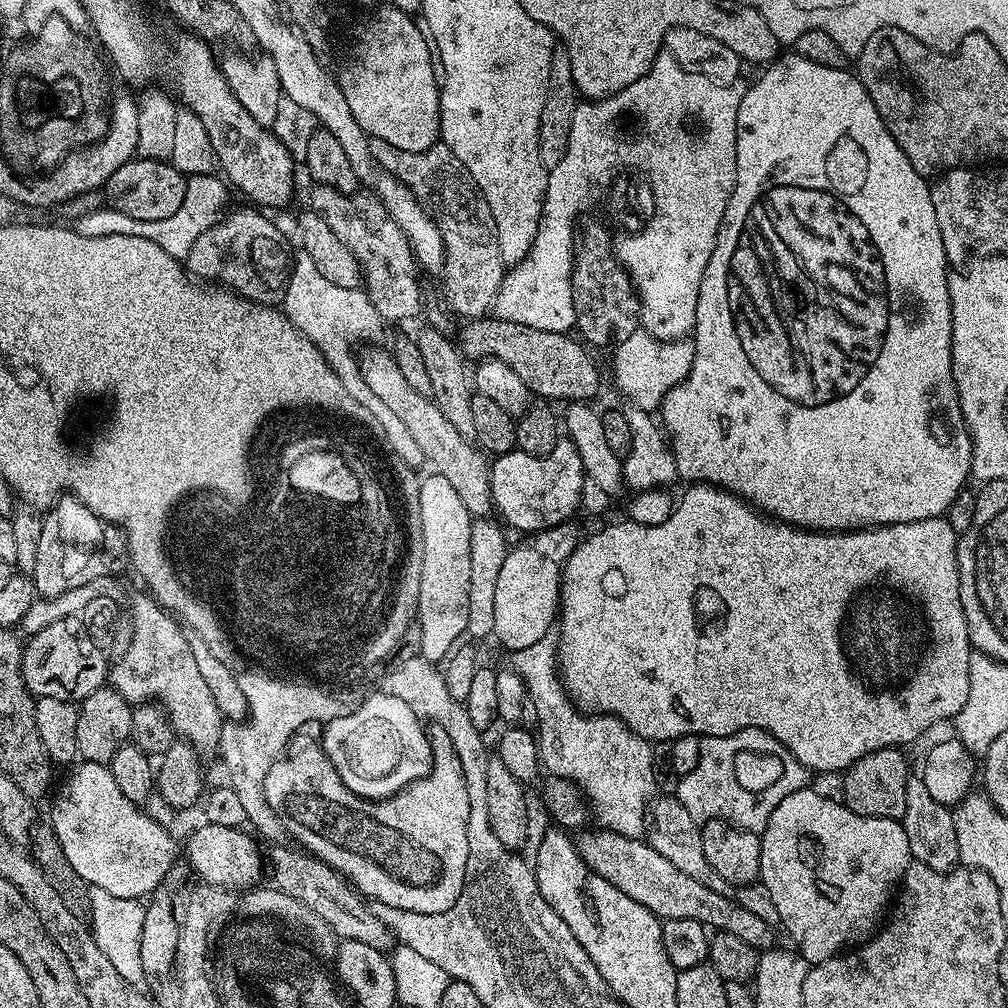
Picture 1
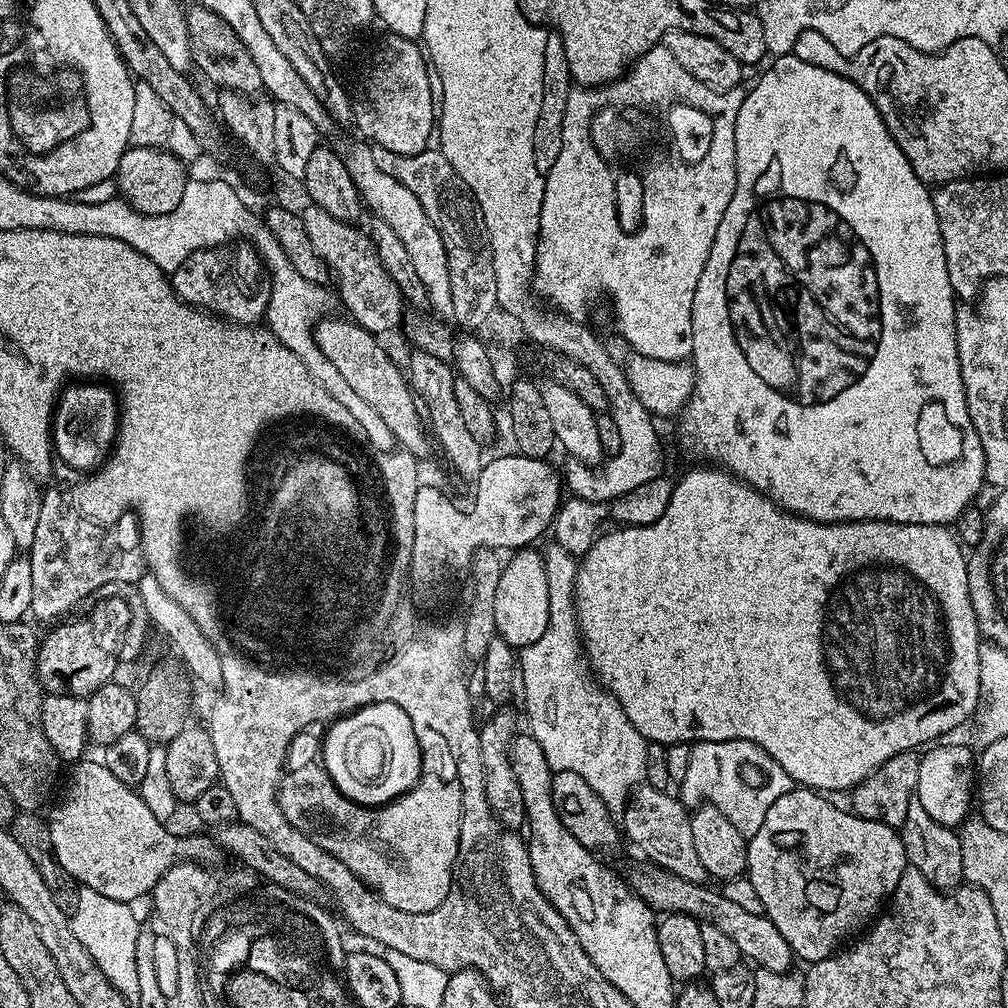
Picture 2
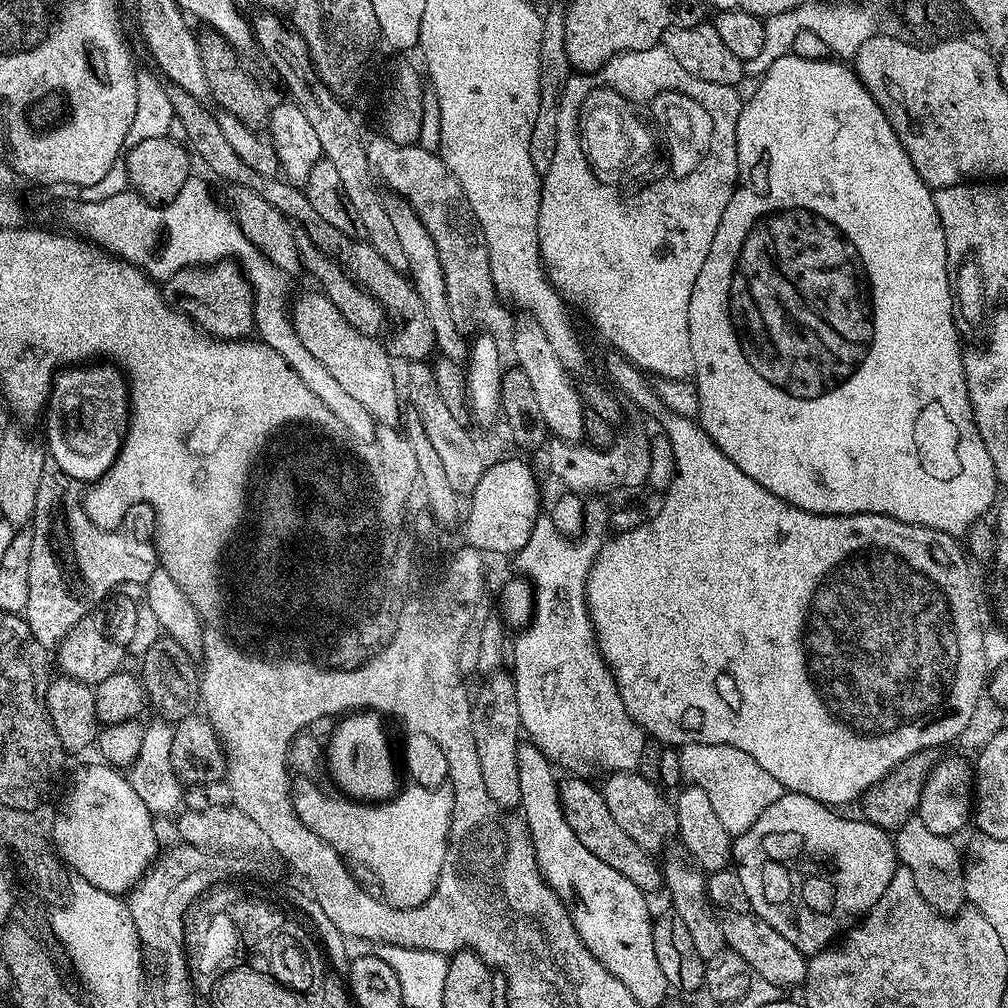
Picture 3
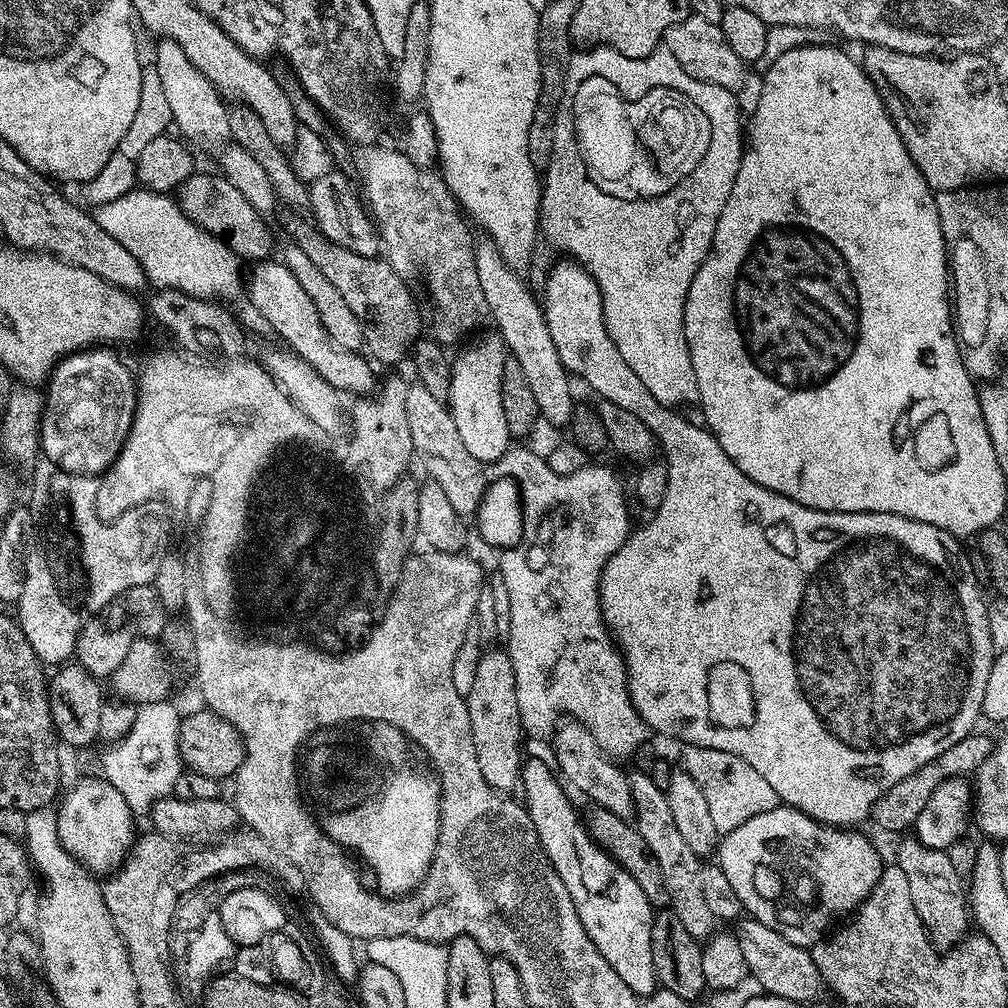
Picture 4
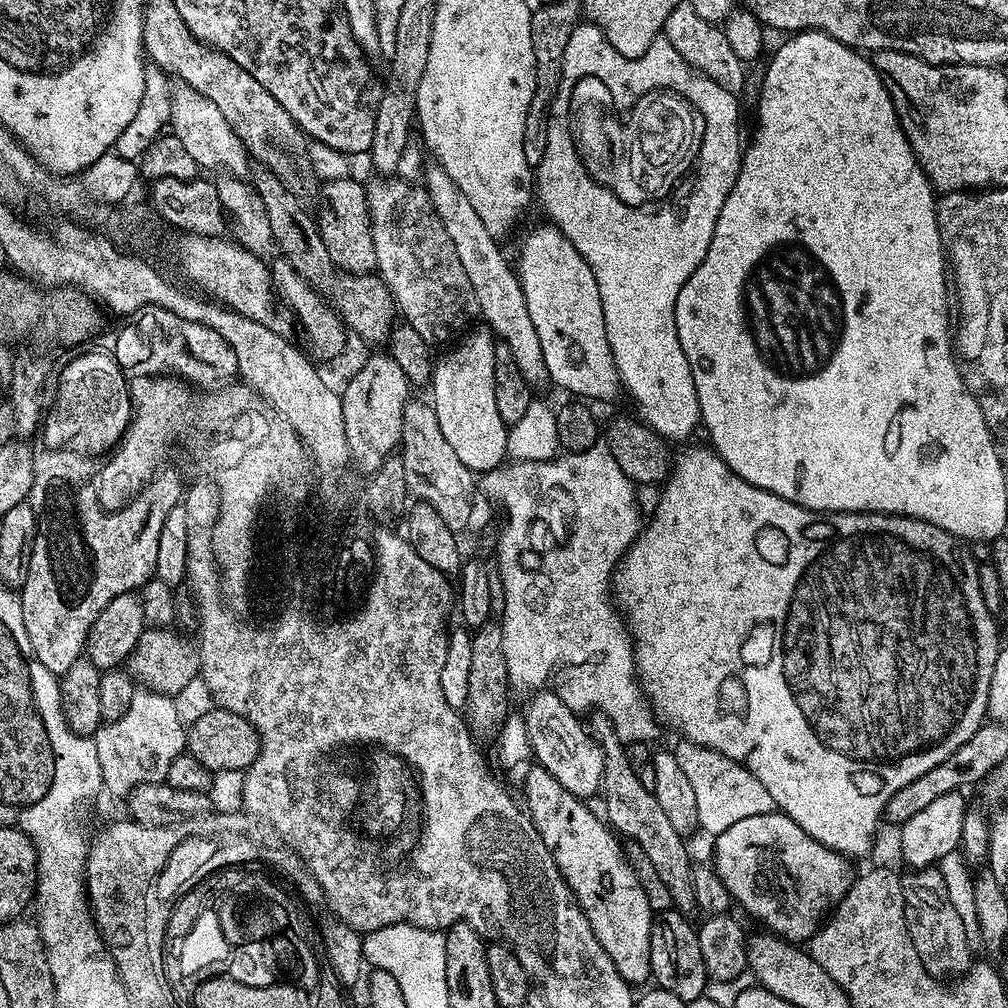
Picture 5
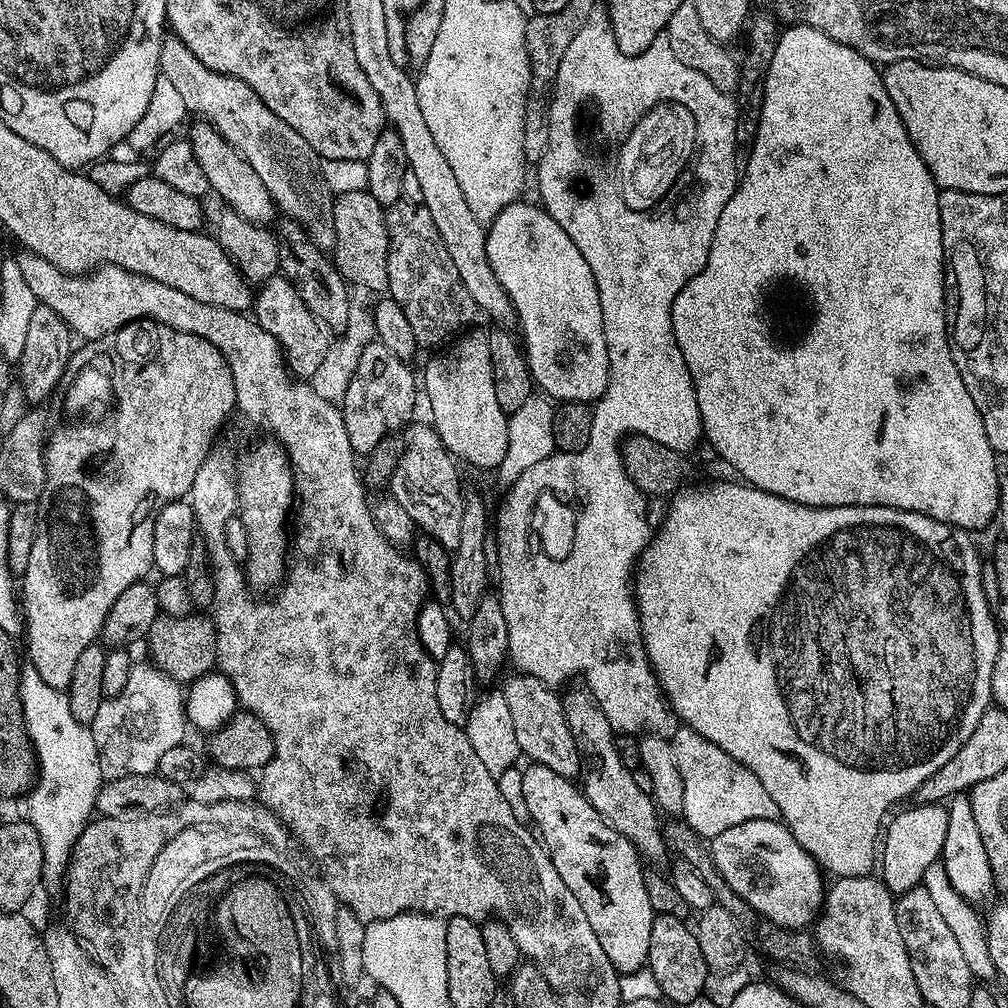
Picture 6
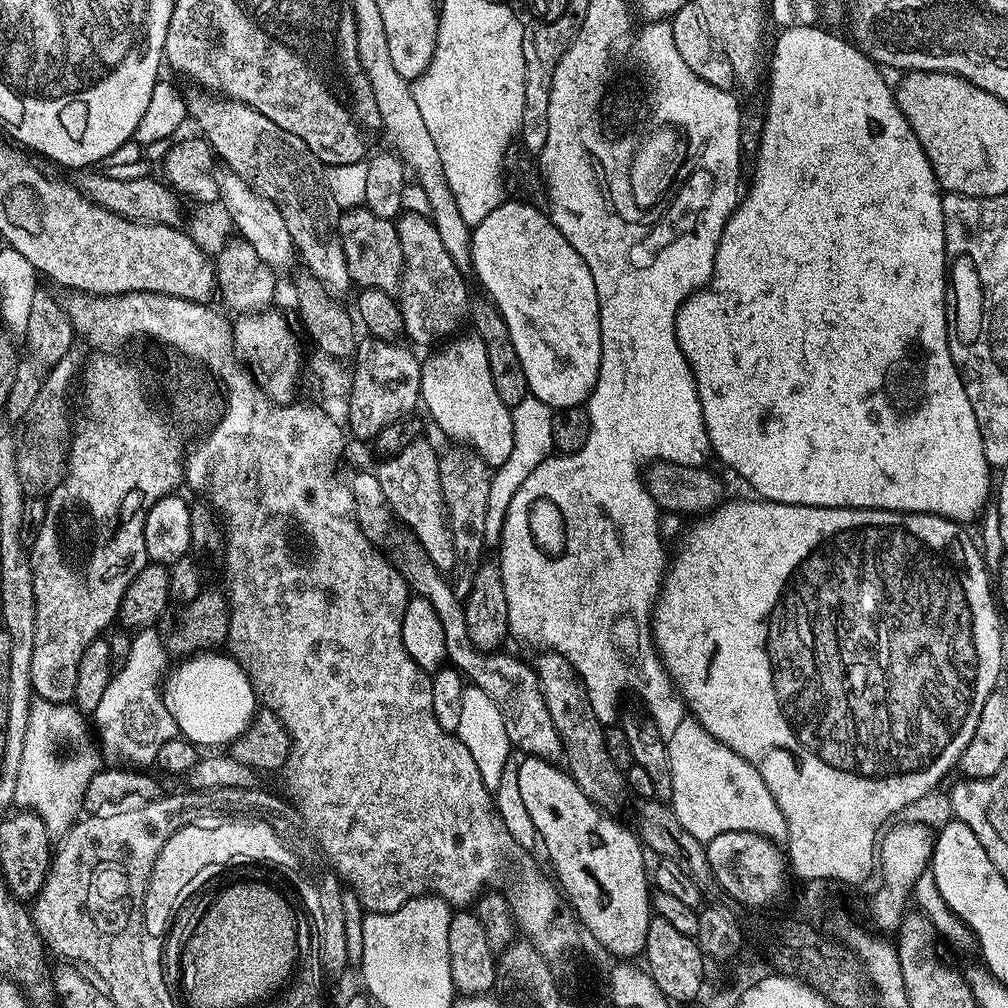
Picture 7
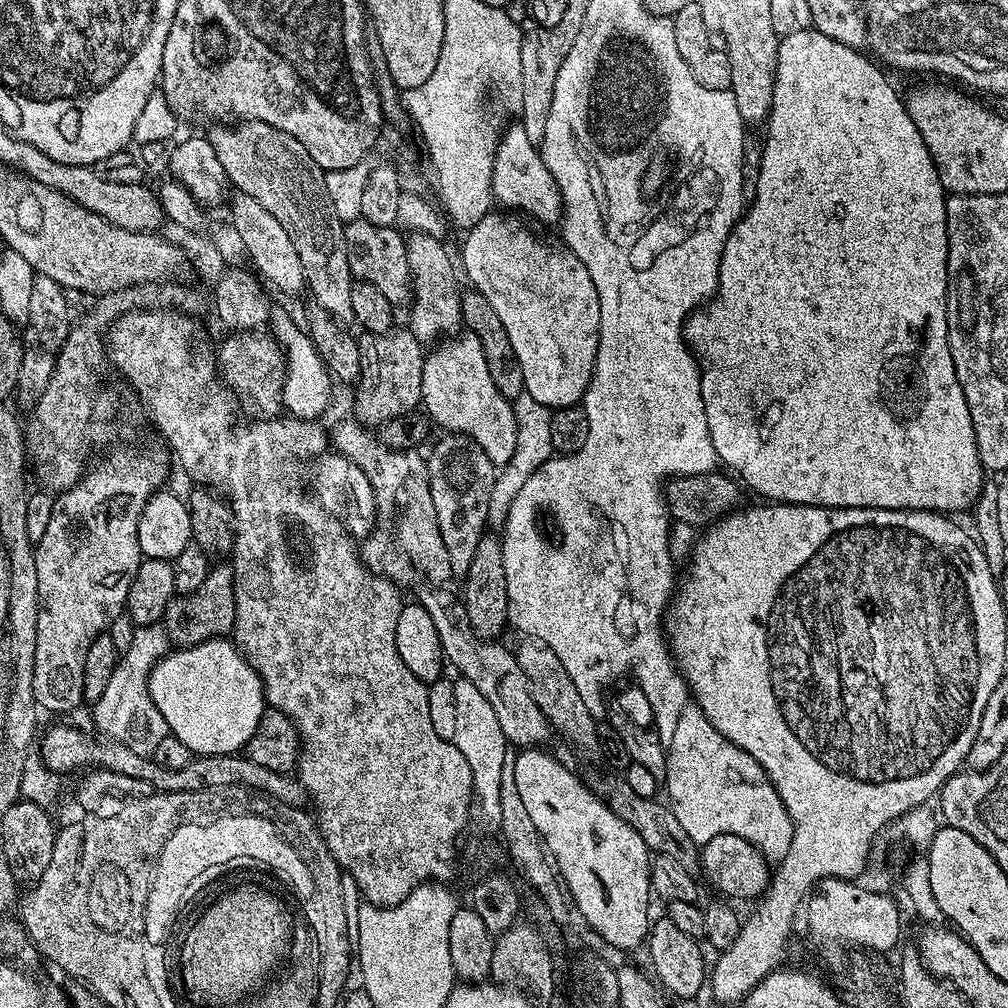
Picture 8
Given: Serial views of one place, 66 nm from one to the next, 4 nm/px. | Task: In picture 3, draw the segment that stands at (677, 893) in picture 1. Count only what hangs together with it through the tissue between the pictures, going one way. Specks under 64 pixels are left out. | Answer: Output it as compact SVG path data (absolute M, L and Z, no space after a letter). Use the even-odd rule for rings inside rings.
M750 910L747 912L725 911L719 917L719 922L722 926L725 945L731 951L742 954L742 958L746 958L746 962L759 979L770 982L782 990L788 990L795 984L796 987L803 985L804 979L808 976L808 960L804 953L798 950L798 946L782 938L782 934L778 934L778 930L770 926L770 922L762 922L762 918L758 918Z

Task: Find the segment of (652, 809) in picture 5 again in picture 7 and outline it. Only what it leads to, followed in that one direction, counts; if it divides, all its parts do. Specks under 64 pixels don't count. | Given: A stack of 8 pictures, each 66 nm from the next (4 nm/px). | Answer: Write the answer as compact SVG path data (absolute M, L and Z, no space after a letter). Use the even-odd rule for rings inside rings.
M545 651L540 654L534 661L534 669L546 708L564 746L566 768L572 780L601 809L612 810L608 808L618 807L624 800L624 776L616 769L616 764L608 753L608 744L604 741L606 728L594 714L584 681L576 675L568 661L556 652Z

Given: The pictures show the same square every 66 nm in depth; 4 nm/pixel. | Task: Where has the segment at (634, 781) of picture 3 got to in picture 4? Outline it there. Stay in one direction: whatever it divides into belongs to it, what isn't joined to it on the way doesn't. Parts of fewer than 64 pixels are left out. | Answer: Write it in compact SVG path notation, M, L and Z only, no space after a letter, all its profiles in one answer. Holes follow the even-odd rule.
M564 716L555 723L553 734L554 756L561 777L570 786L572 784L580 793L594 801L597 807L627 819L634 810L628 779L609 754L598 746L597 740L590 734L588 728L579 720Z

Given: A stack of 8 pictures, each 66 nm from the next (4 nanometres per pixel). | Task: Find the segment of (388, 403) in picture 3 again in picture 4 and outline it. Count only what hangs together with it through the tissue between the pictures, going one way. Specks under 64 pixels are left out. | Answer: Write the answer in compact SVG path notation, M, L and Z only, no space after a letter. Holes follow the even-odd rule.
M276 258L261 260L253 263L251 267L252 277L249 280L247 277L246 280L247 299L262 312L269 322L271 331L275 334L277 332L285 340L283 343L287 351L305 360L326 383L341 393L371 393L374 388L373 365L359 351L348 351L333 343L330 334L323 328L314 302L302 288L301 277L292 272L287 263L279 264Z

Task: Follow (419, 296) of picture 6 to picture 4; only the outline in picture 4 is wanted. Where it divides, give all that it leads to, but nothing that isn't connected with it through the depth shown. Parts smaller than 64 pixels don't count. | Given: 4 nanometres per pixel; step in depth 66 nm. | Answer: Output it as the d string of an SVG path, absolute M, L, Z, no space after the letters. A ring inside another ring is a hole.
M372 146L367 149L368 157L364 160L365 193L363 192L363 195L366 197L367 207L370 209L371 217L374 219L386 252L388 248L386 259L393 266L404 264L405 273L414 271L416 264L424 267L424 272L428 275L429 282L432 283L432 300L436 303L436 317L432 320L433 333L431 332L431 335L441 345L449 346L448 344L456 343L459 345L465 339L463 336L467 332L475 333L481 327L480 319L489 311L486 299L483 298L481 283L478 282L478 272L475 269L474 237L472 238L467 226L464 225L465 215L460 205L456 203L455 196L448 189L448 183L445 182L443 175L419 168L404 155L403 151L396 149L395 152L392 148L376 147Z

